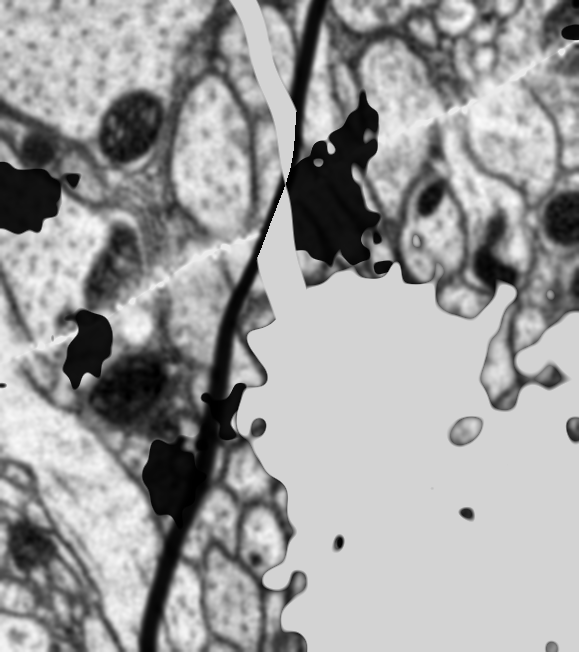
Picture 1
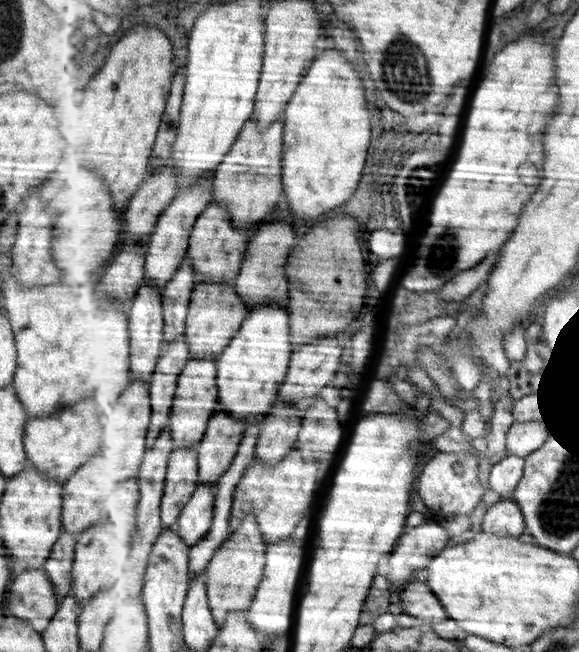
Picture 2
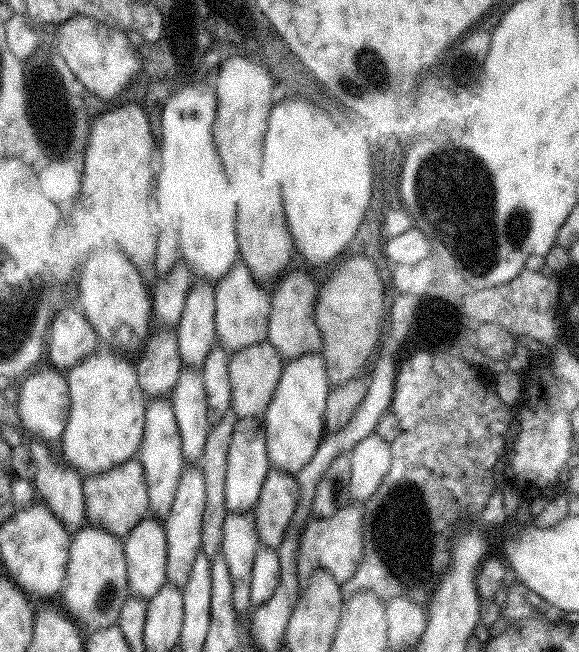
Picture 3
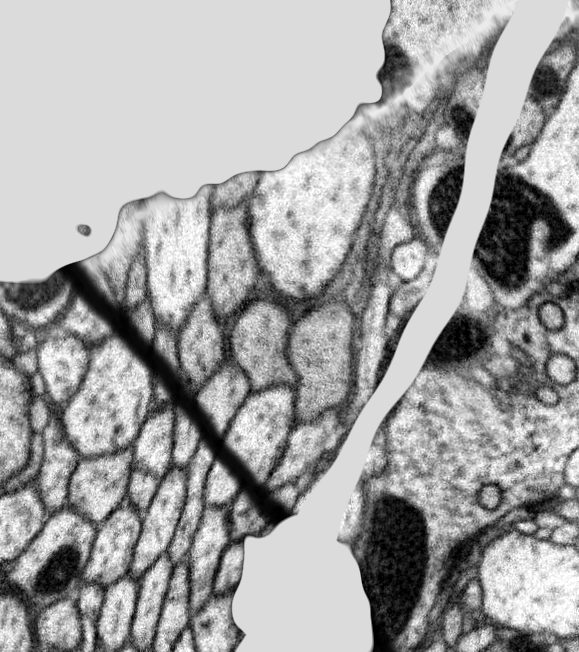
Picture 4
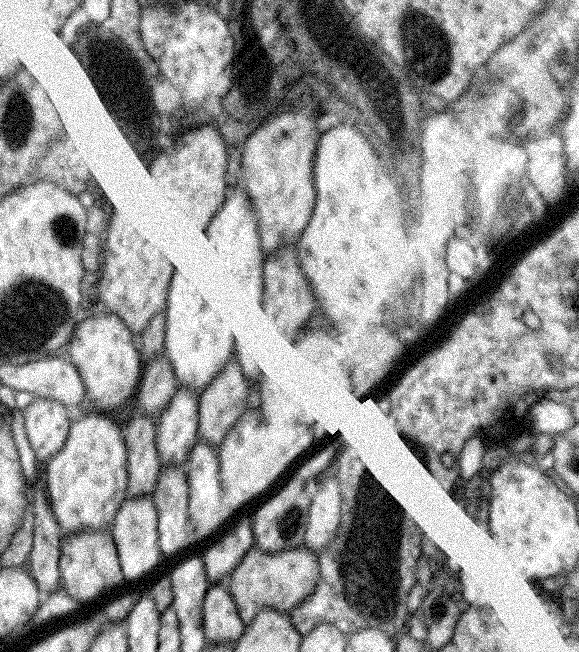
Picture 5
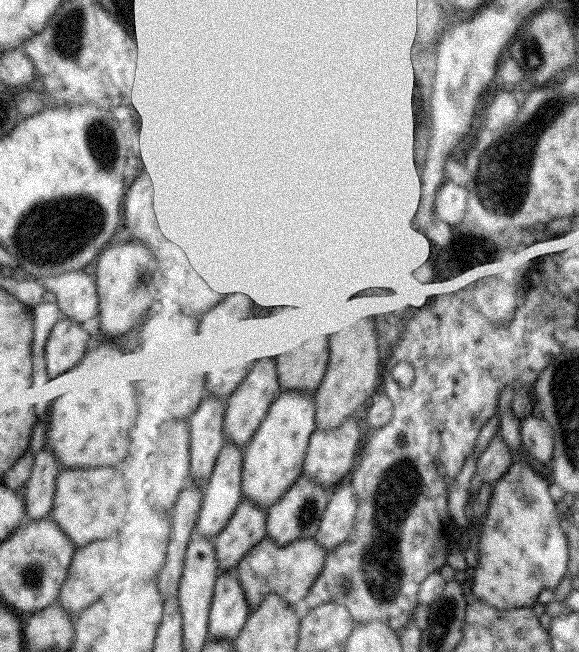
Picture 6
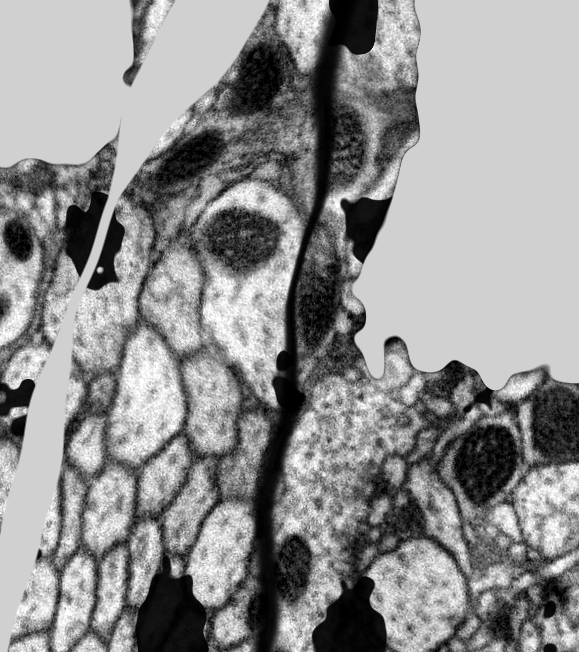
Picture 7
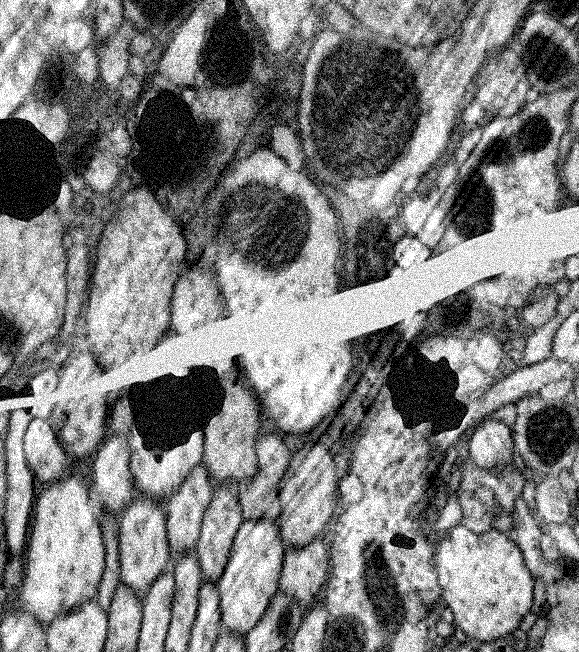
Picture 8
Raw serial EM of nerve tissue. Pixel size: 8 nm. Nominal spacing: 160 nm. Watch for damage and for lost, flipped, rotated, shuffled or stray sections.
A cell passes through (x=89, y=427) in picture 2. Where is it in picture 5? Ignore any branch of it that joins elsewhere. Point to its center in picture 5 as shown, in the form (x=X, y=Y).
(x=91, y=571)

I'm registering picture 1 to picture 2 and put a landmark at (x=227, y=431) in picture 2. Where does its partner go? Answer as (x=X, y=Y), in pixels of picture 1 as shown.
(x=250, y=484)

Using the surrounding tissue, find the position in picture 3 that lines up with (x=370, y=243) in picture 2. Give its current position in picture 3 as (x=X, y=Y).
(x=386, y=243)

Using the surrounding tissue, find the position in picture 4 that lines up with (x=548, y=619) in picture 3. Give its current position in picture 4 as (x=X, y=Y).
(x=525, y=649)

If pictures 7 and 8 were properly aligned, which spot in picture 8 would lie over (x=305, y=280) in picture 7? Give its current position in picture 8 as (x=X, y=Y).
(x=359, y=243)

